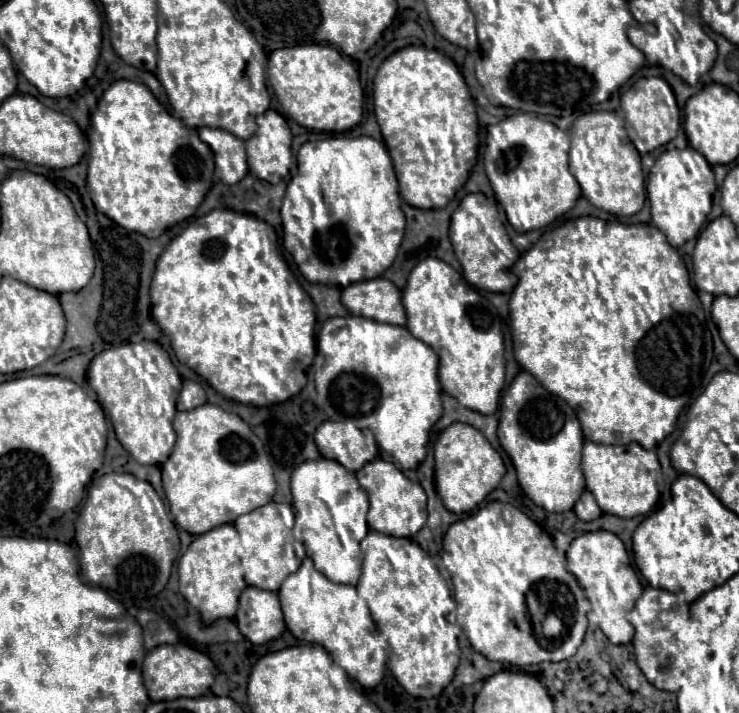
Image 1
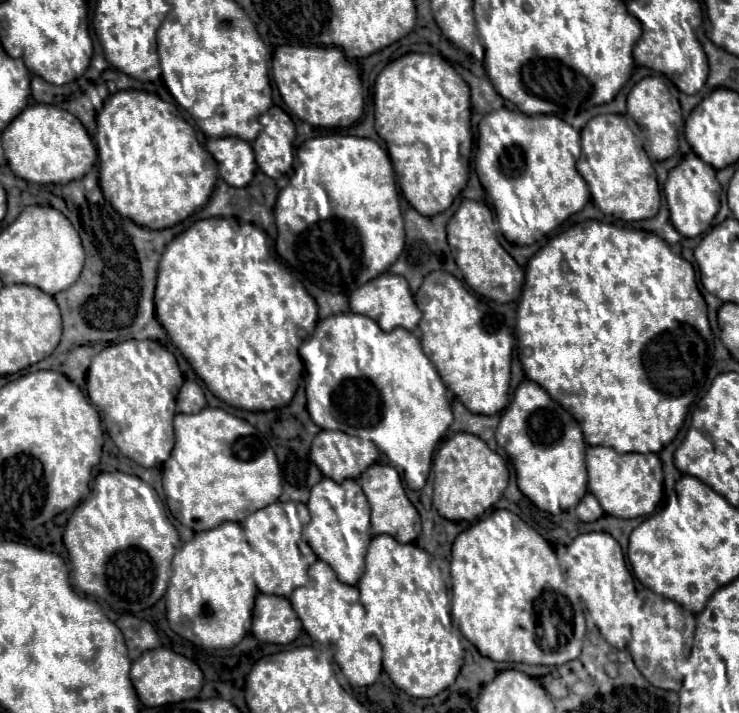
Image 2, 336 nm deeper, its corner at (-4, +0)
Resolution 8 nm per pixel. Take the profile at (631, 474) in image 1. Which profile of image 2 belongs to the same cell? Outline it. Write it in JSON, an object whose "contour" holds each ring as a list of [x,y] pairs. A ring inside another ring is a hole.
{"contour":[[[612,447],[586,449],[588,491],[600,501],[602,509],[612,517],[634,519],[654,513],[663,498],[662,463],[656,453],[616,453]]]}

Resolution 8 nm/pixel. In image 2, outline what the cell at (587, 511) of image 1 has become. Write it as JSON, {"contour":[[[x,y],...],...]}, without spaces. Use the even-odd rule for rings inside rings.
{"contour":[[[586,493],[576,507],[576,517],[582,521],[596,521],[602,515],[604,515],[604,511],[602,511],[600,503],[596,501],[596,497],[592,497],[592,493]]]}

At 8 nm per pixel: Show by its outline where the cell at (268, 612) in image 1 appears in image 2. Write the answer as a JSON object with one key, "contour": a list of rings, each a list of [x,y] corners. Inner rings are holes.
{"contour":[[[262,593],[256,597],[252,617],[252,633],[256,639],[264,643],[286,645],[298,637],[300,629],[302,623],[286,597],[274,597]]]}

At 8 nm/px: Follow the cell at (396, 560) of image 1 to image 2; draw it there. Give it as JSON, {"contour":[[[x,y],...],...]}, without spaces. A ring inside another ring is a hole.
{"contour":[[[388,535],[374,537],[368,547],[366,571],[358,581],[358,591],[366,615],[372,617],[372,621],[382,631],[382,635],[378,635],[378,641],[384,651],[382,667],[398,689],[412,697],[434,697],[456,681],[464,663],[464,649],[460,645],[460,635],[442,625],[438,609],[432,601],[432,597],[448,597],[448,589],[440,575],[440,569],[434,563],[434,557],[428,551],[416,547],[414,543],[400,545],[396,539]]]}

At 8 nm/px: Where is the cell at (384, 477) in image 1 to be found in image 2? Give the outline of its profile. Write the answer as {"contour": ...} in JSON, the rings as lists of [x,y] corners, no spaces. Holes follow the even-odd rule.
{"contour":[[[374,463],[372,467],[368,467],[362,473],[358,483],[360,483],[360,487],[362,487],[362,491],[364,491],[364,495],[370,503],[370,509],[372,509],[372,519],[370,519],[372,535],[386,533],[386,535],[394,537],[400,543],[416,541],[416,537],[420,535],[420,515],[414,509],[414,505],[408,501],[398,471],[392,465]]]}

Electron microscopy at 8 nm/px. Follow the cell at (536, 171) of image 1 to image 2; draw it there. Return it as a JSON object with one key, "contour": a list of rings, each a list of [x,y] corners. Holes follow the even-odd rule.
{"contour":[[[502,107],[498,111],[486,113],[478,123],[476,173],[488,193],[490,205],[496,211],[502,235],[514,245],[532,245],[540,241],[546,233],[556,229],[562,221],[578,213],[590,201],[588,185],[576,171],[572,151],[568,149],[568,145],[580,145],[580,133],[566,121],[562,121],[558,129],[558,121],[560,119],[554,115],[526,115]]]}

